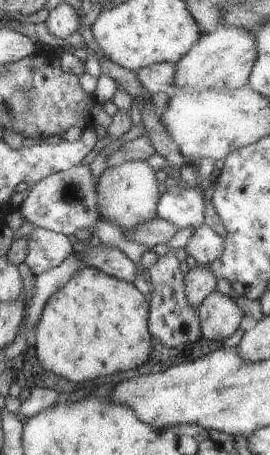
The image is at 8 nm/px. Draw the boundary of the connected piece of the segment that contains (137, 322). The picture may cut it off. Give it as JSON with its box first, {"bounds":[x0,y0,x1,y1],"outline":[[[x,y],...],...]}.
{"bounds":[34,266,153,383],"outline":[[[91,266],[78,269],[67,284],[54,292],[43,308],[34,335],[35,359],[43,369],[75,383],[139,367],[147,361],[153,347],[148,326],[149,310],[149,300],[131,282],[108,276]]]}

